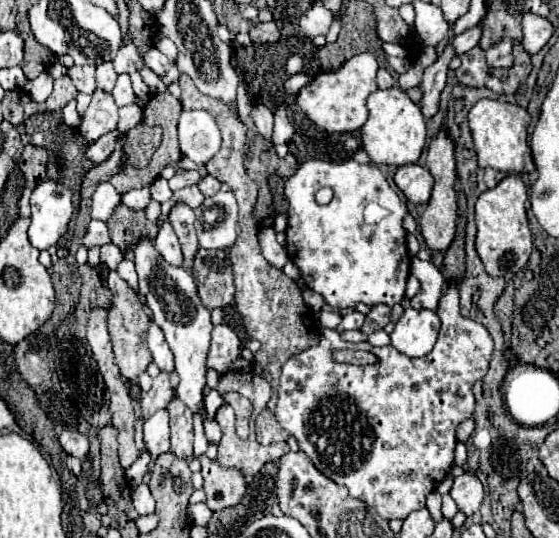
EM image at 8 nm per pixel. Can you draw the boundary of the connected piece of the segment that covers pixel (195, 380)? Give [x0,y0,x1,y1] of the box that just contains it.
[133,238,221,444]

